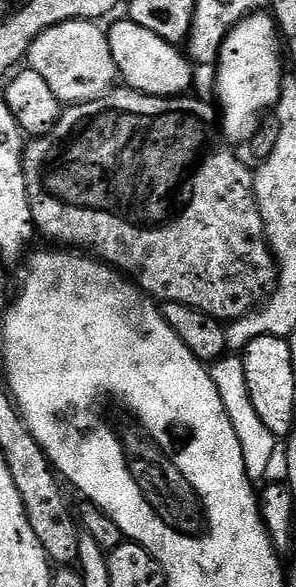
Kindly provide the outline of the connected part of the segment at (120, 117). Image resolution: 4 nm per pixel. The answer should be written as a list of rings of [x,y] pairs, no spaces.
[[[117,86],[98,100],[68,105],[57,117],[57,121],[45,131],[44,136],[30,139],[24,145],[21,165],[27,182],[33,223],[40,235],[42,232],[47,239],[54,240],[57,243],[54,245],[64,246],[69,250],[80,250],[112,266],[128,277],[142,292],[158,301],[191,306],[222,322],[232,322],[248,316],[258,305],[269,299],[269,293],[277,286],[277,262],[273,258],[268,240],[265,239],[263,218],[257,205],[257,196],[253,192],[253,172],[250,165],[246,164],[234,149],[233,152],[229,149],[232,147],[215,127],[214,105],[192,100],[191,97],[189,94],[152,96],[134,92],[128,86]]]

